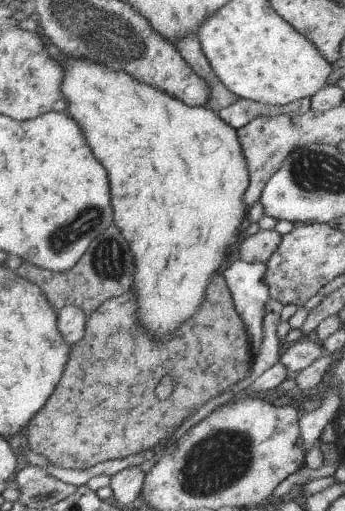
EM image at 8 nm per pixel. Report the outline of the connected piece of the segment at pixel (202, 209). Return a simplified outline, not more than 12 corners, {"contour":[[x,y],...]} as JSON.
{"contour":[[123,72],[61,92],[107,172],[139,322],[203,304],[248,209],[236,130]]}

